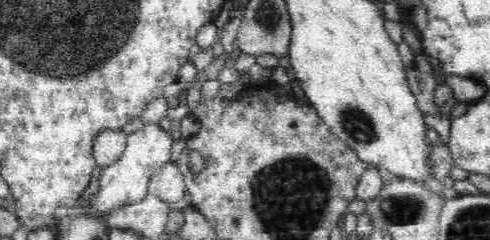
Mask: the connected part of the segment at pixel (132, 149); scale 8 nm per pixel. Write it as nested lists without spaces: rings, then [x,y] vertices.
[[[144,123],[139,130],[127,135],[122,156],[101,170],[100,188],[90,199],[90,215],[107,220],[109,210],[141,201],[149,192],[151,177],[171,162],[172,143],[170,133],[159,124]]]

